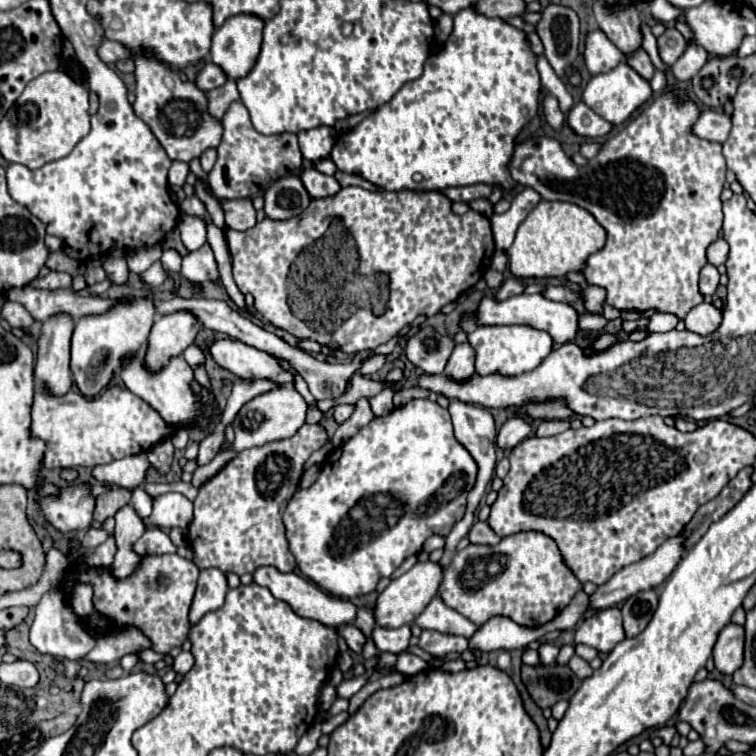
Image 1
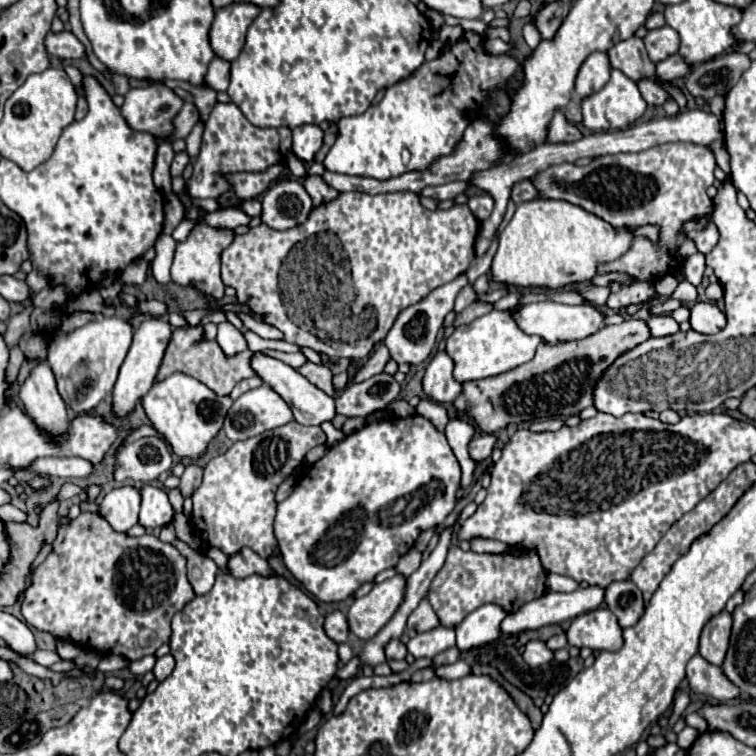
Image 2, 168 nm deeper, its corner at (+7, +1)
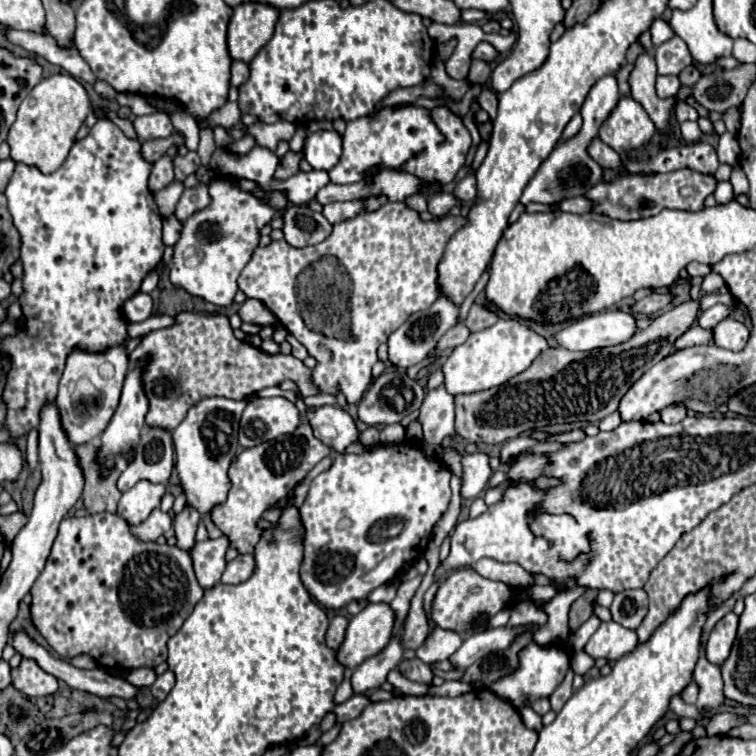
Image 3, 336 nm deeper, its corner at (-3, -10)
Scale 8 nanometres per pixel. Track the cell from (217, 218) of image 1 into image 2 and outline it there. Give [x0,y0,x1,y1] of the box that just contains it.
[186,120,202,158]

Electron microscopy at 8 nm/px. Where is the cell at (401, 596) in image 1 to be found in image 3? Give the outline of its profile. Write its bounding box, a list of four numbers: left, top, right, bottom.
[338,603,396,667]

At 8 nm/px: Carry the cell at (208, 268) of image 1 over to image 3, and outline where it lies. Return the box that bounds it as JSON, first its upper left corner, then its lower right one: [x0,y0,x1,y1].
[168,179,276,307]

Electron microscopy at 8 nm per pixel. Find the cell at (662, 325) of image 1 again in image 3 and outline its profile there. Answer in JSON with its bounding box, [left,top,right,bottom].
[698,302,739,331]

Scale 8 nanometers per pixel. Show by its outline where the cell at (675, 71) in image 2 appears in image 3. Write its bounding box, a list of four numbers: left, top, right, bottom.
[656,75,682,97]

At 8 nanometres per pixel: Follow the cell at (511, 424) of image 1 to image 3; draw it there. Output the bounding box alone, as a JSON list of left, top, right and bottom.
[462,453,490,499]

